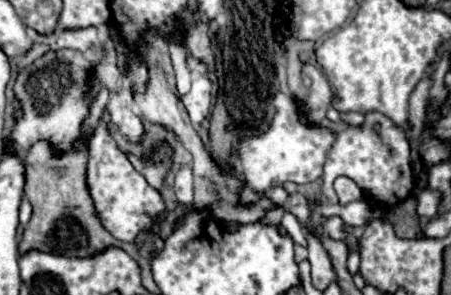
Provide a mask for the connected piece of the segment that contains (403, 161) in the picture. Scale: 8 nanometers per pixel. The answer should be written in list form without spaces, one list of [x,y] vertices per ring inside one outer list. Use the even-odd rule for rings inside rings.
[[[377,111],[365,113],[365,121],[361,127],[349,125],[345,131],[337,135],[337,143],[331,147],[331,153],[325,161],[323,171],[323,195],[329,203],[339,203],[339,197],[333,189],[337,177],[345,175],[357,183],[357,187],[373,201],[383,207],[393,207],[407,197],[411,197],[417,189],[417,181],[411,167],[411,141],[407,137],[409,123],[395,125],[389,117]],[[373,123],[383,123],[383,135],[373,133]]]

